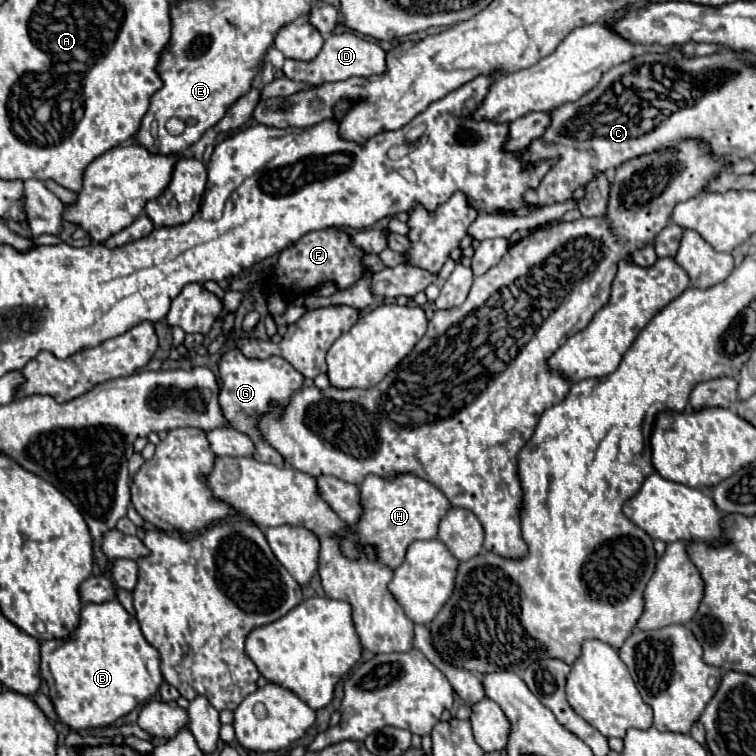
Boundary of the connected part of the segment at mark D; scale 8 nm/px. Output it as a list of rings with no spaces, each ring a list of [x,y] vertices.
[[[336,33],[324,41],[324,47],[316,59],[312,59],[312,61],[286,59],[282,71],[288,79],[300,81],[306,85],[346,81],[350,77],[370,77],[370,75],[380,75],[382,71],[386,71],[386,53],[380,45],[366,41],[354,33]]]

